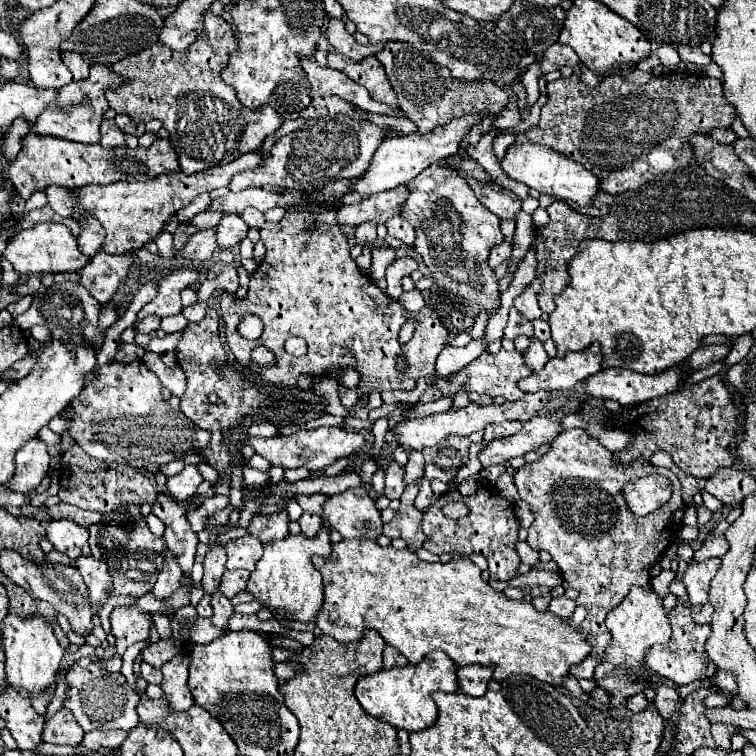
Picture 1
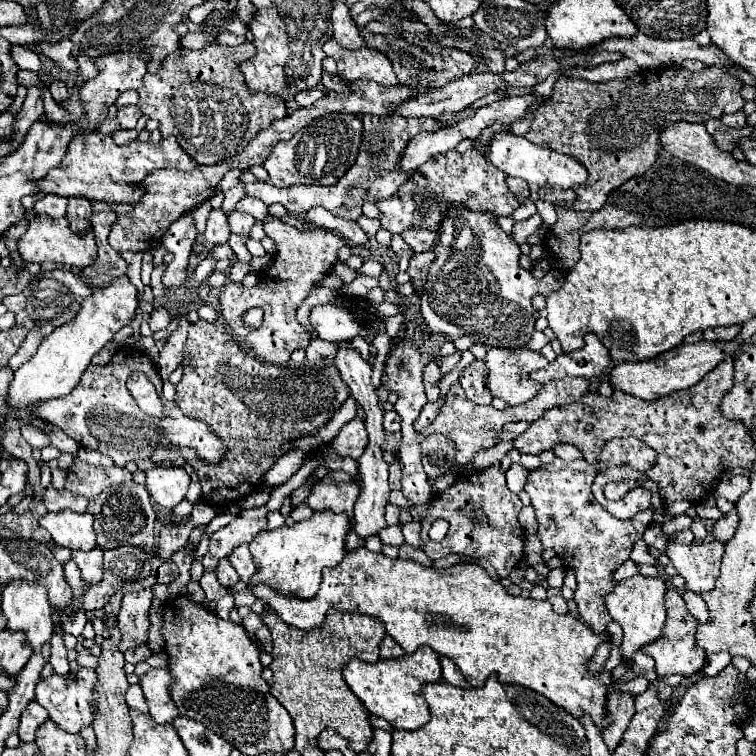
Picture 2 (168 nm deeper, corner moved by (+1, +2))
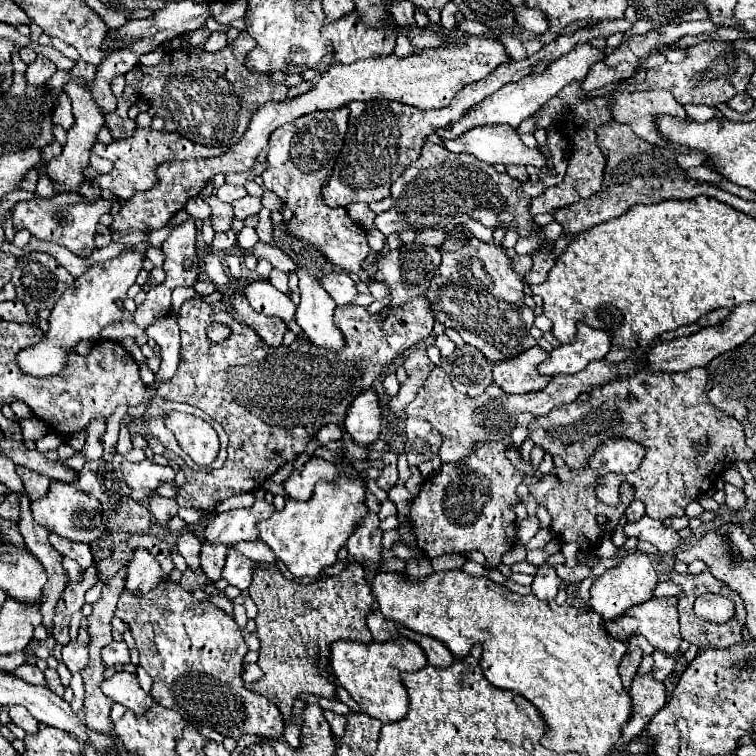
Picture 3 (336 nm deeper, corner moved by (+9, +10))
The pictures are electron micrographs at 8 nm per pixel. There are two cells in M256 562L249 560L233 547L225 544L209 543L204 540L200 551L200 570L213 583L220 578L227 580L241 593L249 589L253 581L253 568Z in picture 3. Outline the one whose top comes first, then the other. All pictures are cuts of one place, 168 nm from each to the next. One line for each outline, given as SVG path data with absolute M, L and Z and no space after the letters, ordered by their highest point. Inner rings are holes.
M204 540L200 551L200 570L213 583L222 578L221 571L225 567L228 547L225 544L209 543Z
M228 547L225 567L221 571L222 579L227 580L230 586L235 586L241 593L249 589L253 581L253 568L256 562L249 560L238 550Z

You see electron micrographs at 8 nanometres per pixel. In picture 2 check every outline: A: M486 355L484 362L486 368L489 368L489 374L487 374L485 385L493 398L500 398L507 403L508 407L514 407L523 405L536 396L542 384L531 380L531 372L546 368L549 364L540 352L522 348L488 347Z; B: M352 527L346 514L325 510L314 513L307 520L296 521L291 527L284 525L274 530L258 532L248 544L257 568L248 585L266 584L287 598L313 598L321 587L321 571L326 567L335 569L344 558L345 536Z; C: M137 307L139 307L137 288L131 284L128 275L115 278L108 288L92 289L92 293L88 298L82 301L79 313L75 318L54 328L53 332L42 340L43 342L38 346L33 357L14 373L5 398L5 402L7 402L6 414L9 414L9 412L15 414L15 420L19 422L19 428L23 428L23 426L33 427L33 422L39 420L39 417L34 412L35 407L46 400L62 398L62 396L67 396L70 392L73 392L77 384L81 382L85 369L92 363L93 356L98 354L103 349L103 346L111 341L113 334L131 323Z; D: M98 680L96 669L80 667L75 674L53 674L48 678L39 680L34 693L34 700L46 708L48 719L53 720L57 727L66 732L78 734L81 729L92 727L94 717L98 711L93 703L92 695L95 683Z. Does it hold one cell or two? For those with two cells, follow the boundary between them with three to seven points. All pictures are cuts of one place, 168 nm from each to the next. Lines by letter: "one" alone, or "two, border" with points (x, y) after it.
A: one
B: one
C: one
D: one

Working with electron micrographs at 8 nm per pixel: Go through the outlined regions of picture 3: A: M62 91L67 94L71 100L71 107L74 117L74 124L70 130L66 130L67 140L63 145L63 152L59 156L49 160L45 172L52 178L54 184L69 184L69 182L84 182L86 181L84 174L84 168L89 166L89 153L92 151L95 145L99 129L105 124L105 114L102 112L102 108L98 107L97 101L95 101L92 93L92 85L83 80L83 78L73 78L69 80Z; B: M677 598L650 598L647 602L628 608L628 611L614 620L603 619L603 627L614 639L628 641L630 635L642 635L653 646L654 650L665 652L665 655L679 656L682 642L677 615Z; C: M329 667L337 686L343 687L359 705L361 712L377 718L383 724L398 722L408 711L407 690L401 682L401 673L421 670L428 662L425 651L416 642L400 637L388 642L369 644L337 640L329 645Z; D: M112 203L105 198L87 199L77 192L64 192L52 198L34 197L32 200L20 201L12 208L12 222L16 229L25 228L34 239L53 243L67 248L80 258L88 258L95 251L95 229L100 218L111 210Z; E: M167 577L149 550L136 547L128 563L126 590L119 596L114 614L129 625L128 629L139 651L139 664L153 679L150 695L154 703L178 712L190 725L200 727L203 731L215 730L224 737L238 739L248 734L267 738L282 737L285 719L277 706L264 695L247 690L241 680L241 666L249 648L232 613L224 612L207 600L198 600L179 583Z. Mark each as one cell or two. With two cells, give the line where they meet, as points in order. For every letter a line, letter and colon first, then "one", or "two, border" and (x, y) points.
A: one
B: one
C: one
D: one
E: two, border (166, 579), (154, 585), (147, 592), (126, 590)

